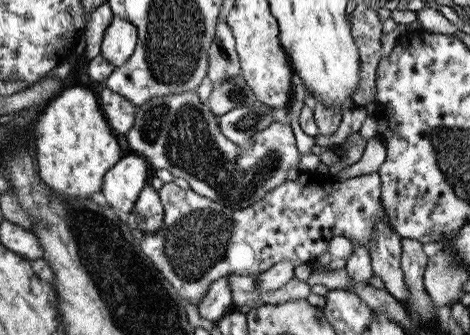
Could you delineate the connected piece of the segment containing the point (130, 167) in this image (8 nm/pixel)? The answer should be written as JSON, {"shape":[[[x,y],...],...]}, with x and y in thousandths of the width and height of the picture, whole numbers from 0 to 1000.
{"shape":[[[274,457],[223,522],[217,582],[226,606],[247,627],[277,636],[294,582],[317,546],[317,484],[289,457]]]}

